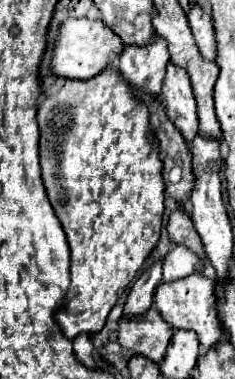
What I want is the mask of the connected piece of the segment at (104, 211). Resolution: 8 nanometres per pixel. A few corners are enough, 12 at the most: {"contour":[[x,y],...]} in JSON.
{"contour":[[109,65],[39,101],[71,249],[55,313],[99,333],[159,241],[149,111]]}

